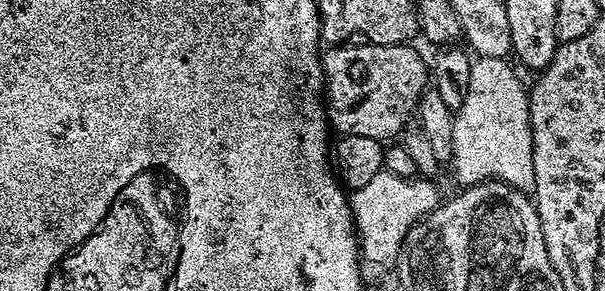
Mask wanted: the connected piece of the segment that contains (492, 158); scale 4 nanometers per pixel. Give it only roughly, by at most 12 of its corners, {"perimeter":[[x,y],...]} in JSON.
{"perimeter":[[506,58],[472,61],[454,114],[459,187],[534,189],[530,100]]}

